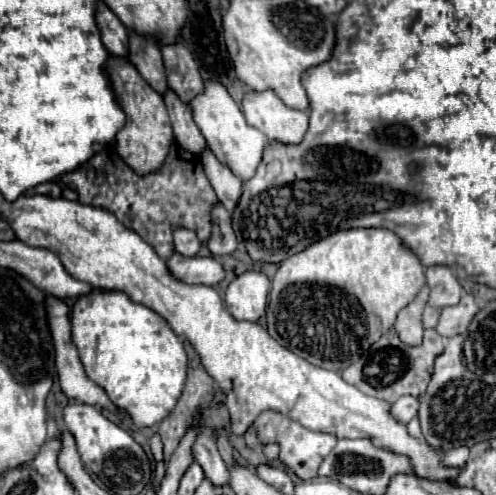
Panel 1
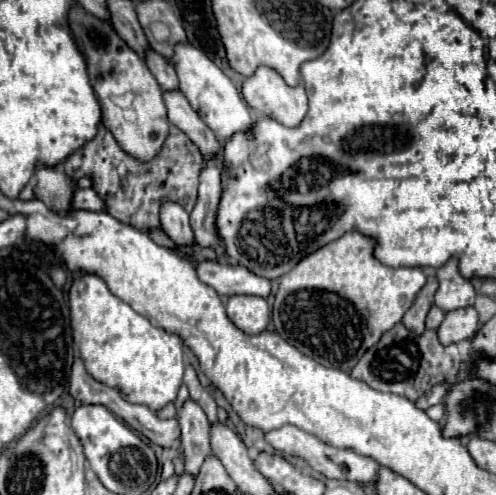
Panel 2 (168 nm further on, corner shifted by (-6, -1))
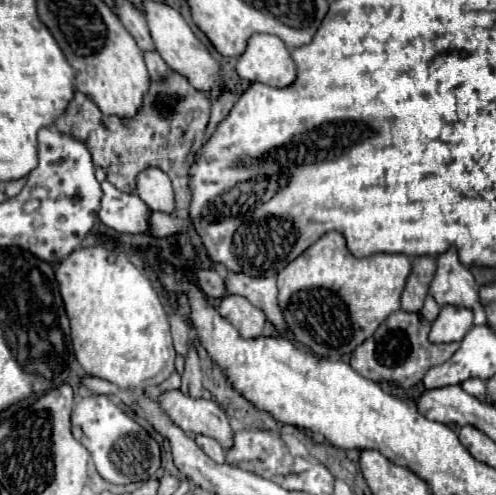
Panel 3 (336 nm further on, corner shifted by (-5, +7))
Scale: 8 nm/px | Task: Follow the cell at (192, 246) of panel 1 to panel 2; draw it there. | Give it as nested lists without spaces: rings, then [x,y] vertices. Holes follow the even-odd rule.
[[[164,202],[160,210],[160,226],[176,246],[194,246],[194,232],[188,220],[188,212],[180,204]]]

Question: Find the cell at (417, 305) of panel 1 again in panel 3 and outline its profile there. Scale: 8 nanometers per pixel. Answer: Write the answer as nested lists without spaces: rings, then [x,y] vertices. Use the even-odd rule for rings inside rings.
[[[419,256],[413,260],[411,274],[409,274],[405,290],[401,294],[401,310],[419,312],[423,308],[423,300],[429,292],[433,276],[435,276],[435,258],[433,256]]]

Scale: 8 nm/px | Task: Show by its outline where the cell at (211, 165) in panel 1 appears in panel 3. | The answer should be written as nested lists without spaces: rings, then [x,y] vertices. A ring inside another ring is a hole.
[[[147,50],[143,52],[143,56],[145,56],[145,64],[147,64],[151,80],[163,80],[163,76],[167,76],[169,72],[169,66],[165,64],[165,60],[155,50]]]

